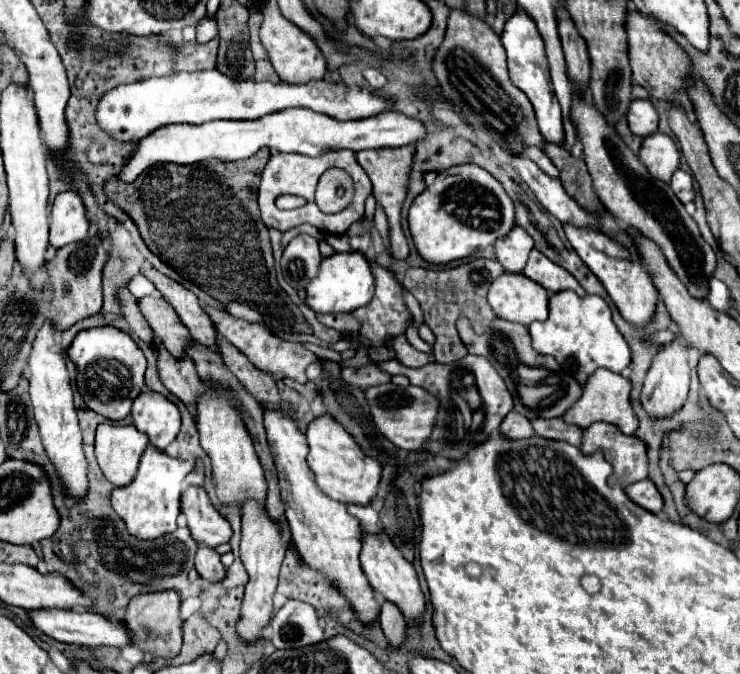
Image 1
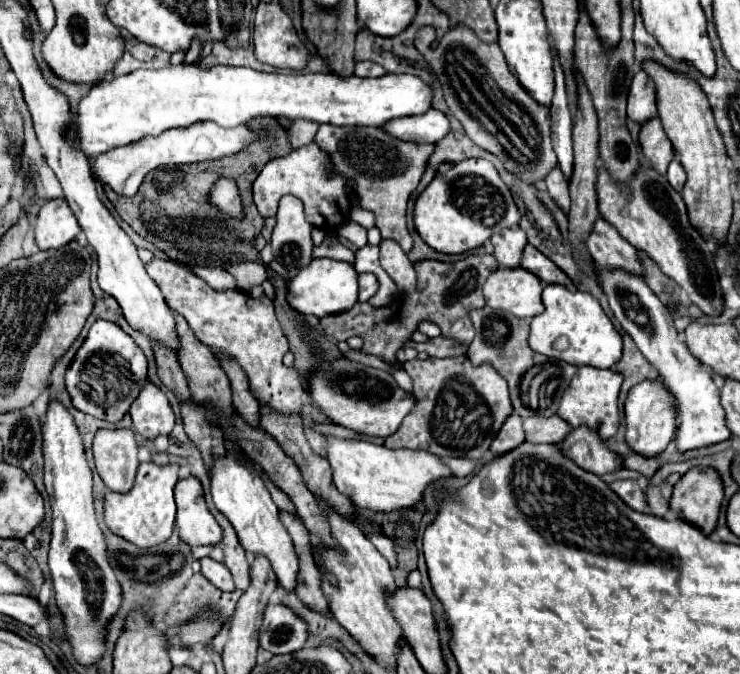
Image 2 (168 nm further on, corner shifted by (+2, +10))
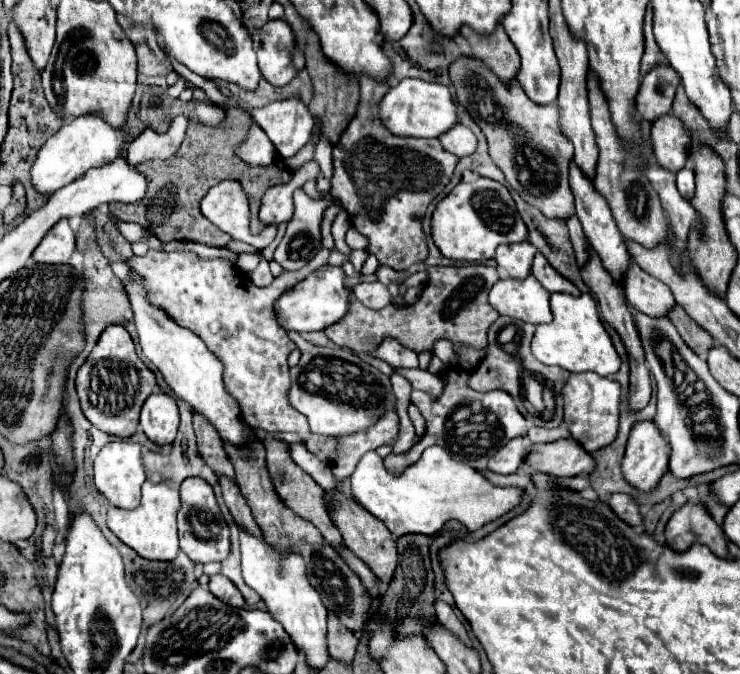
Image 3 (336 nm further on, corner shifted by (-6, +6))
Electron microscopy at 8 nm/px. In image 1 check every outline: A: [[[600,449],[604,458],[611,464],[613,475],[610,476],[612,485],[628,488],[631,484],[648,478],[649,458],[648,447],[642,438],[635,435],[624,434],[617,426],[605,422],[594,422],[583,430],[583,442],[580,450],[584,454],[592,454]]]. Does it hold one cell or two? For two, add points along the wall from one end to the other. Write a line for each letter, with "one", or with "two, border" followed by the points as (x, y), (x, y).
A: one

